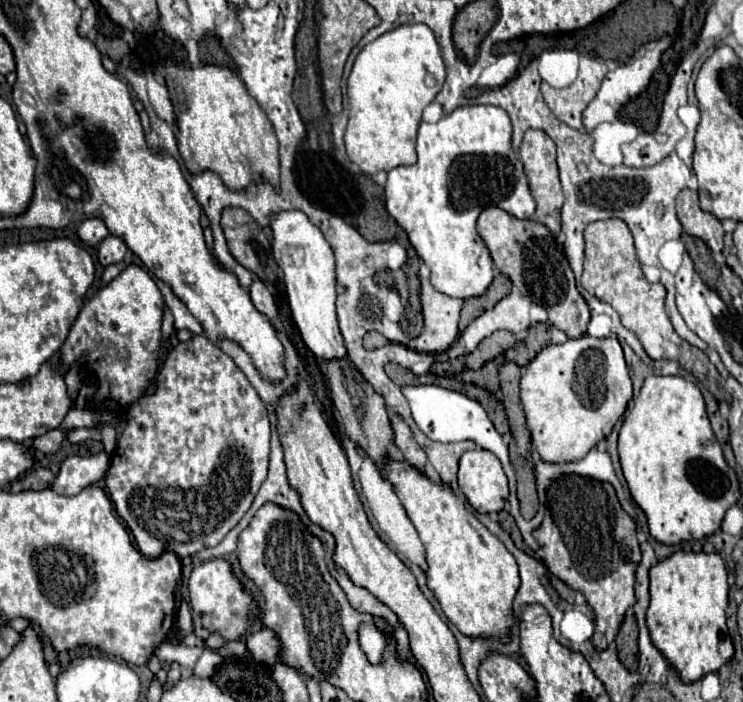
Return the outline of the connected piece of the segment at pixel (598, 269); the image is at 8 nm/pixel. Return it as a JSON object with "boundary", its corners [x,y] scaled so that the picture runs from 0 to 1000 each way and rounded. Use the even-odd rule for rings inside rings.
{"boundary":[[[814,312],[814,315],[801,315],[801,318],[793,318],[793,321],[790,321],[790,326],[787,326],[787,375],[785,375],[782,406],[785,406],[793,417],[798,417],[803,426],[820,432],[820,434],[833,446],[836,460],[860,480],[863,491],[868,494],[868,503],[871,503],[876,511],[906,511],[906,514],[911,514],[922,528],[933,531],[962,566],[965,566],[968,560],[973,560],[970,534],[968,534],[965,526],[954,517],[952,506],[949,506],[946,500],[941,500],[938,494],[930,494],[925,486],[919,486],[919,483],[908,474],[908,469],[906,469],[906,463],[903,463],[903,457],[900,457],[900,452],[898,452],[898,446],[895,446],[895,434],[892,434],[892,429],[895,429],[895,409],[892,409],[890,403],[873,403],[873,400],[865,395],[863,377],[860,377],[860,372],[857,372],[857,366],[855,366],[852,335],[849,335],[844,318],[838,318],[838,312]]]}

